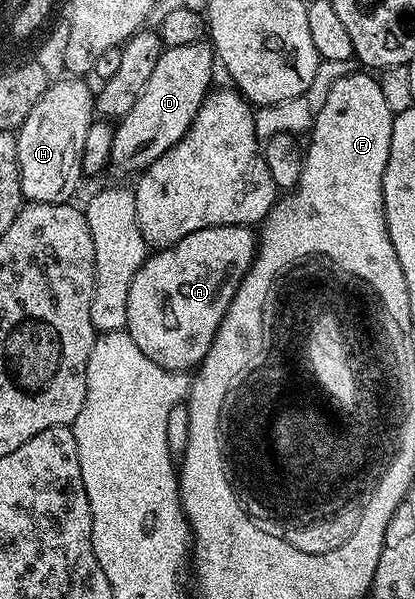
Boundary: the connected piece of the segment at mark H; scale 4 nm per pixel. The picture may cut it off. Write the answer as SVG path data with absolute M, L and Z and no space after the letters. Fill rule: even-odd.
M78 75L63 76L63 81L47 84L42 98L32 107L28 119L16 131L18 138L18 166L20 167L20 187L22 196L27 202L36 203L66 203L78 189L78 184L84 181L82 160L84 159L84 142L88 135L88 127L96 119L94 112L95 90L85 85Z

